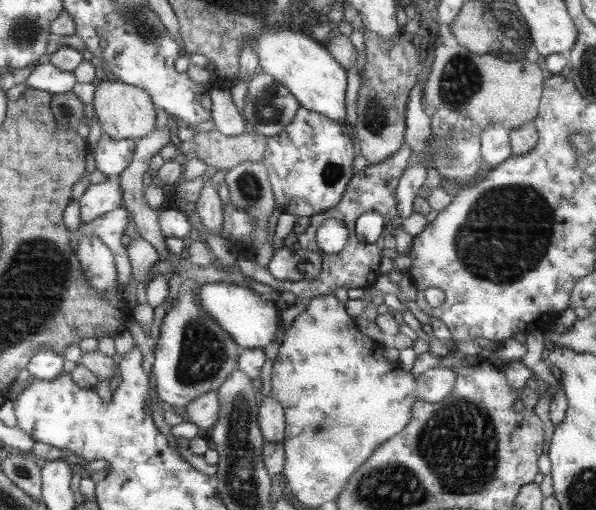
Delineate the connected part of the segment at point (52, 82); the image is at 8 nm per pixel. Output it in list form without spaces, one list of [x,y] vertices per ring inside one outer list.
[[[51,61],[39,65],[25,82],[27,88],[38,89],[52,95],[66,94],[78,84],[76,75],[70,71],[60,71]]]

